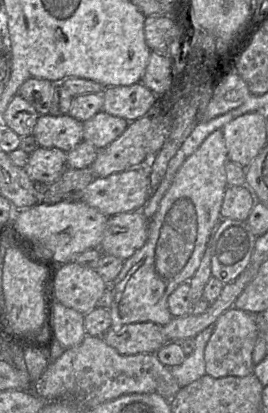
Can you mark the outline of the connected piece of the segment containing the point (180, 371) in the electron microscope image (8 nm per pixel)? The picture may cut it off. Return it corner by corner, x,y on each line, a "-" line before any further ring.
214,324
208,326
194,338
195,348
181,365
168,367
179,386
185,387
206,374
204,351
214,331

